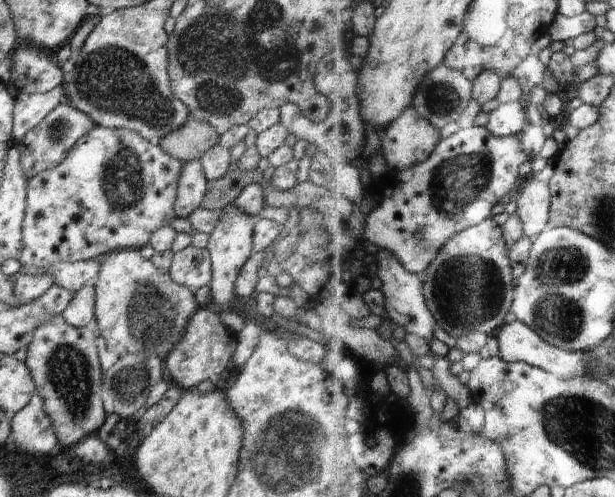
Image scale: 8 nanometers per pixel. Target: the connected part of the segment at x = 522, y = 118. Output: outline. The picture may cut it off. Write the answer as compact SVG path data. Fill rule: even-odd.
M526 101L502 103L492 113L490 131L498 133L498 137L508 137L508 135L520 135L520 133L524 133L526 125L528 125L524 103Z

